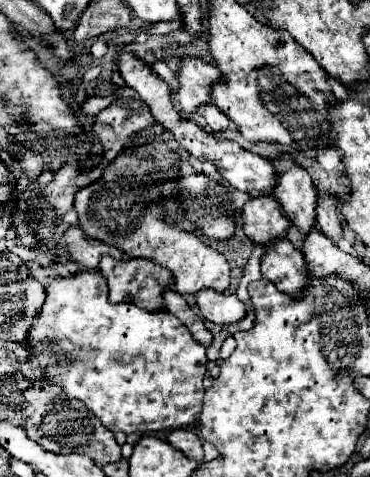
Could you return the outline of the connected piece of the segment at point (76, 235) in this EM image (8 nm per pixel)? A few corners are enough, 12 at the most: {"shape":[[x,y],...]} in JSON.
{"shape":[[77,226],[65,230],[69,256],[89,271],[105,254],[125,256],[119,248],[91,242]]}

